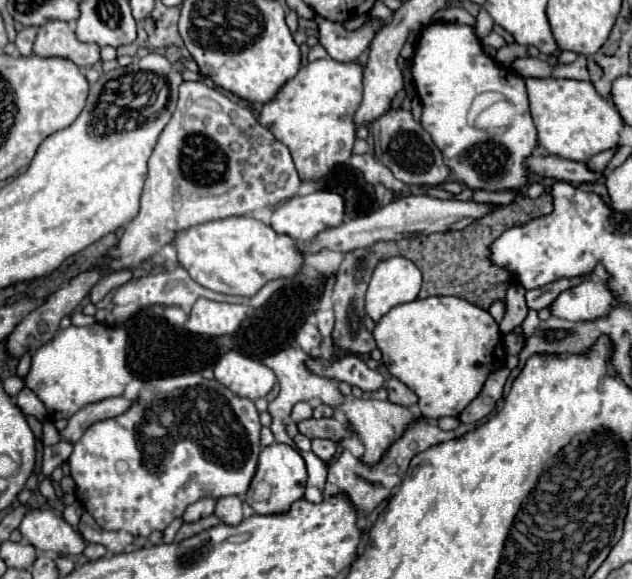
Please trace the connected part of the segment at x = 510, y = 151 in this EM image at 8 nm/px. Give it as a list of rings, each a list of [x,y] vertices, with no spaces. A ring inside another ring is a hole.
[[[432,22],[424,26],[420,32],[414,58],[412,58],[412,76],[422,100],[422,126],[432,136],[440,152],[446,156],[452,176],[460,184],[472,190],[500,192],[500,190],[522,188],[528,182],[526,164],[522,164],[522,160],[526,160],[526,156],[530,156],[530,152],[536,150],[538,140],[536,140],[536,126],[528,110],[526,82],[512,68],[502,68],[502,64],[498,64],[494,58],[484,54],[482,44],[478,42],[478,36],[474,34],[474,28],[464,24],[452,24],[452,22]],[[482,92],[498,92],[512,106],[508,106],[508,110],[490,110],[484,116],[476,118],[474,124],[468,124],[466,116],[468,116],[470,104]]]

